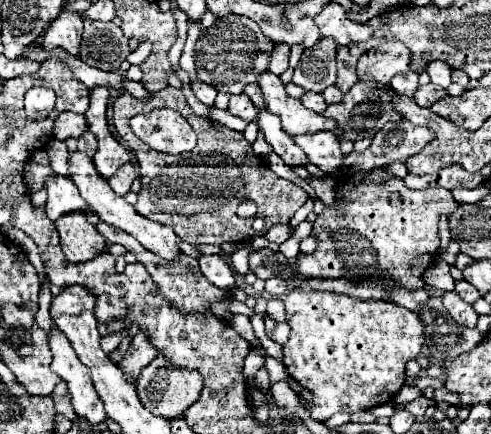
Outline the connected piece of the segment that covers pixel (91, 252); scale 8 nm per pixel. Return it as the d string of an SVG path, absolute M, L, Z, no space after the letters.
M69 212L55 220L55 226L61 236L63 252L73 264L93 260L105 248L105 238L93 224L87 222L85 212Z

